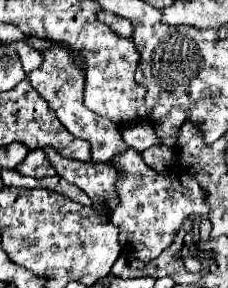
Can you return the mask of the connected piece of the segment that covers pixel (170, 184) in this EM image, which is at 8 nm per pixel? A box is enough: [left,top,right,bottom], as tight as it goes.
[110,150,210,264]

